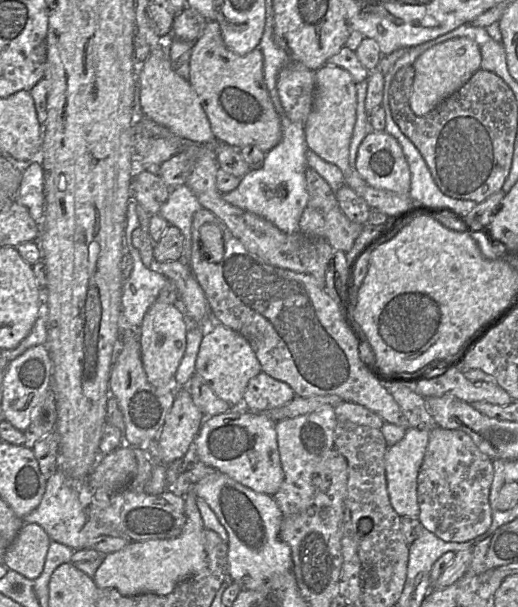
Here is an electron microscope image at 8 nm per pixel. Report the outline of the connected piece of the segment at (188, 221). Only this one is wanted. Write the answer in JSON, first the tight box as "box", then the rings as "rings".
{"box":[159,186,202,265],"rings":[[[186,186],[172,188],[168,199],[159,210],[159,215],[180,230],[184,237],[180,261],[189,265],[191,259],[192,221],[194,214],[202,208],[192,190]]]}

